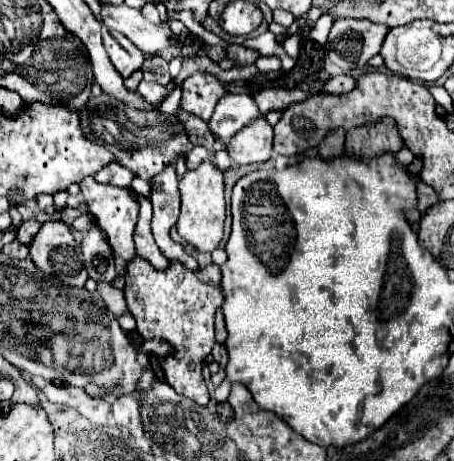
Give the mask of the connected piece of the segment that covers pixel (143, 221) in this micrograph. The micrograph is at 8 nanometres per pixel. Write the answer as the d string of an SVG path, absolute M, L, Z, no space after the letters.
M137 195L137 203L141 203L141 211L139 211L139 219L137 219L137 231L133 235L137 255L141 255L143 259L147 259L153 267L165 269L165 267L169 267L169 259L165 259L161 255L159 247L153 241L151 227L149 227L149 223L151 223L151 203L143 195Z

